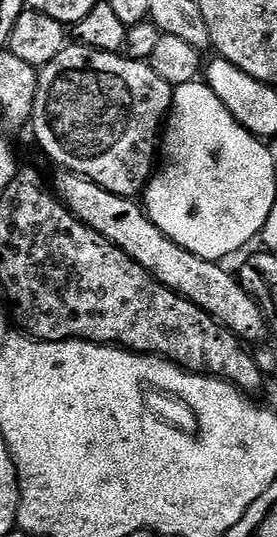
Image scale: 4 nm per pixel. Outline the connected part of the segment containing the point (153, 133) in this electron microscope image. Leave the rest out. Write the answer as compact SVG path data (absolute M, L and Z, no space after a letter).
M71 43L61 51L61 55L57 55L57 59L42 66L29 125L35 128L40 147L59 164L60 170L85 177L105 187L105 191L135 199L146 190L156 168L157 146L167 114L171 111L172 92L173 86L165 83L148 62L132 61L126 55Z

